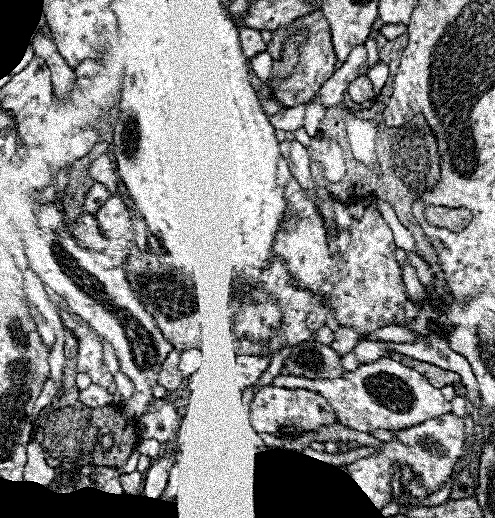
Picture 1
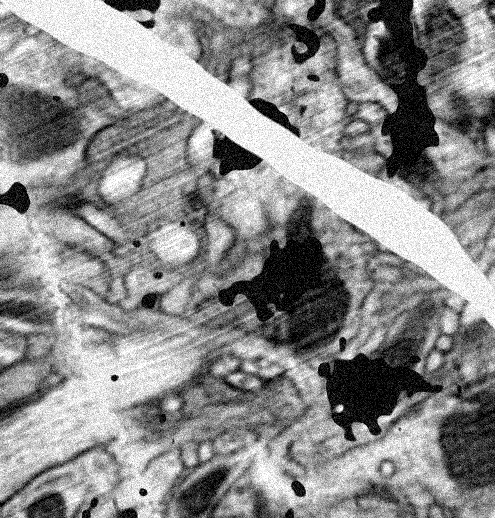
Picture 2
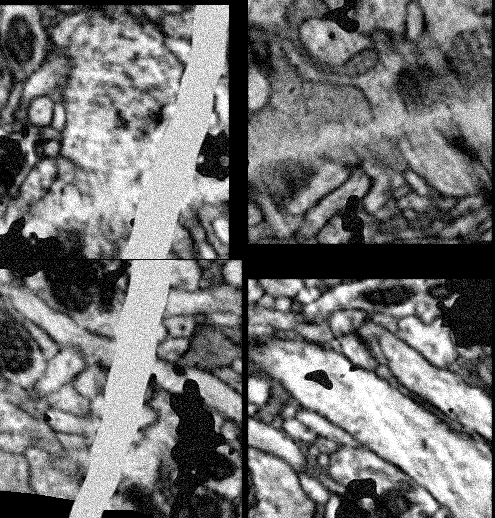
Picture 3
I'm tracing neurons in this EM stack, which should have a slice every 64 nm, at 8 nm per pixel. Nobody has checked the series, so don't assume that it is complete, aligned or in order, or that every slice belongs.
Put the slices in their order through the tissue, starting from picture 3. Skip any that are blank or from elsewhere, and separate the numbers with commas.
3, 2, 1

